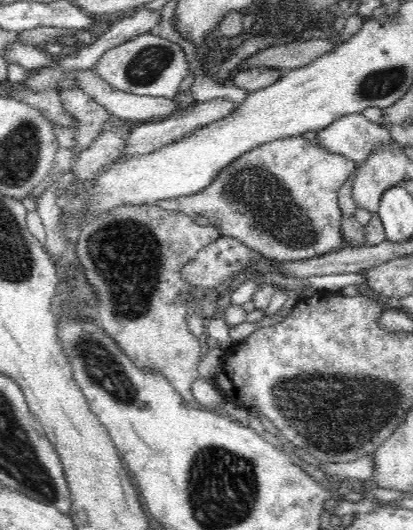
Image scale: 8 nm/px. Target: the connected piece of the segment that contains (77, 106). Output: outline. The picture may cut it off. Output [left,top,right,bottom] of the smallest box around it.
[60,86,112,159]

